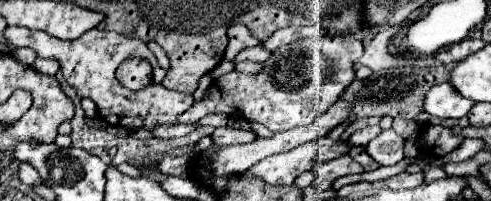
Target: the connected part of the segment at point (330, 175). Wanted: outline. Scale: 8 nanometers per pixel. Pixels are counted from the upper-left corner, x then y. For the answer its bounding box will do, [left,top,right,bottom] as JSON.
[314,154,364,182]

